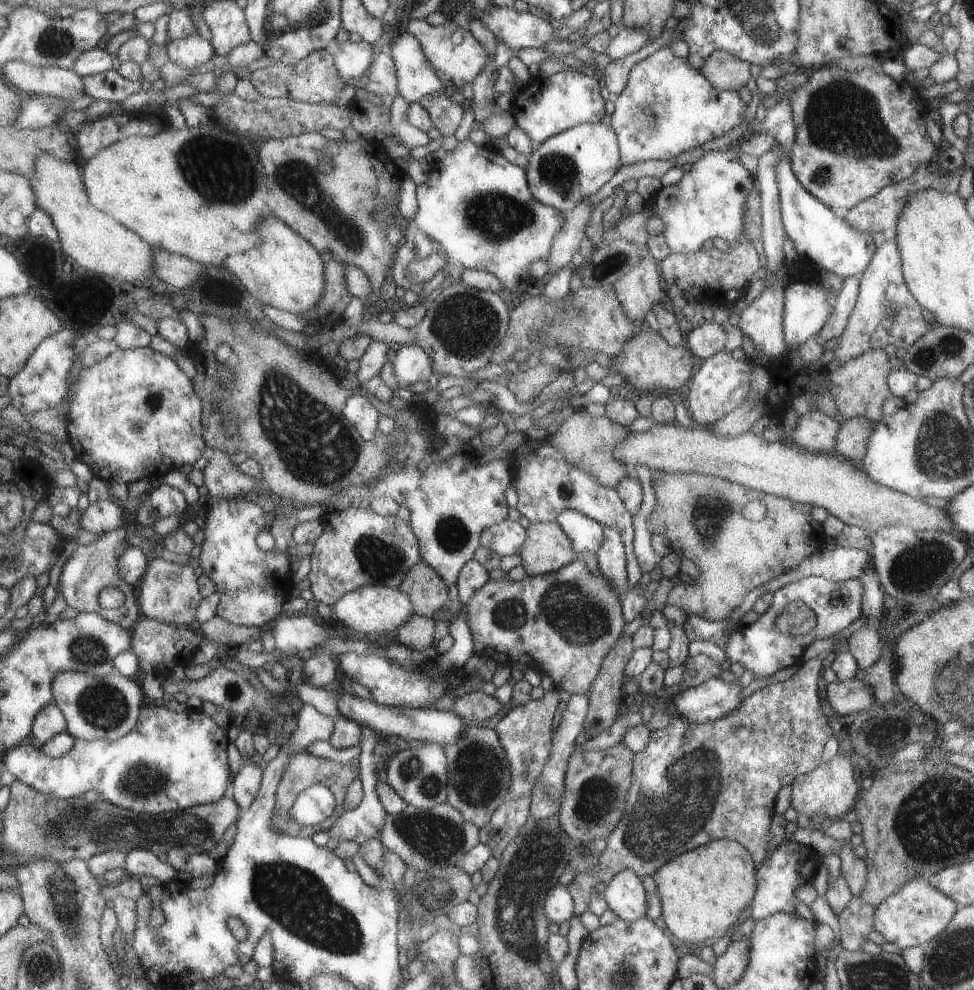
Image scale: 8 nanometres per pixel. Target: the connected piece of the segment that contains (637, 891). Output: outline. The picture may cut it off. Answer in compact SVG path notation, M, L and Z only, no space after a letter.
M631 870L617 872L596 894L605 900L607 909L618 919L635 922L645 916L643 883Z

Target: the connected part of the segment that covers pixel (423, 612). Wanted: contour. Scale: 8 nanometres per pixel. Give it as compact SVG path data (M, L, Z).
M425 561L413 566L398 586L413 600L417 615L433 618L449 600L449 585L437 570Z

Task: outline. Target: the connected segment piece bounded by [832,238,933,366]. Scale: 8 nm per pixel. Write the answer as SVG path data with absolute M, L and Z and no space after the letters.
M885 239L881 246L875 247L873 258L858 277L857 296L851 314L843 332L836 336L837 346L832 360L837 366L869 350L883 350L885 346L906 349L933 326L925 310L913 300L905 286L895 239Z

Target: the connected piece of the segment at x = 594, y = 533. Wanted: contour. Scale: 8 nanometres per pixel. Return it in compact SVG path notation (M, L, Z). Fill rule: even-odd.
M561 510L555 520L563 534L569 538L573 554L581 559L587 554L595 554L603 540L603 527L591 518L575 510Z

